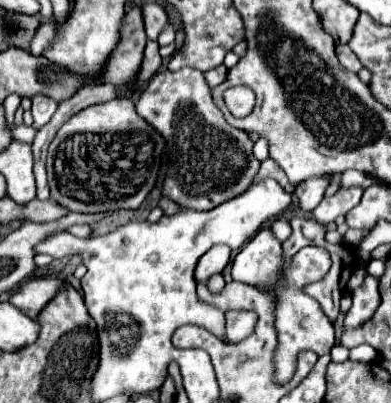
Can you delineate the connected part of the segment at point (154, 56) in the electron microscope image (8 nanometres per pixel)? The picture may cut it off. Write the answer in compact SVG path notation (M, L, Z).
M148 41L146 51L144 51L144 65L140 67L138 85L144 85L144 83L158 71L158 67L160 67L160 63L162 63L162 57L160 57L158 49L160 49L158 41Z

